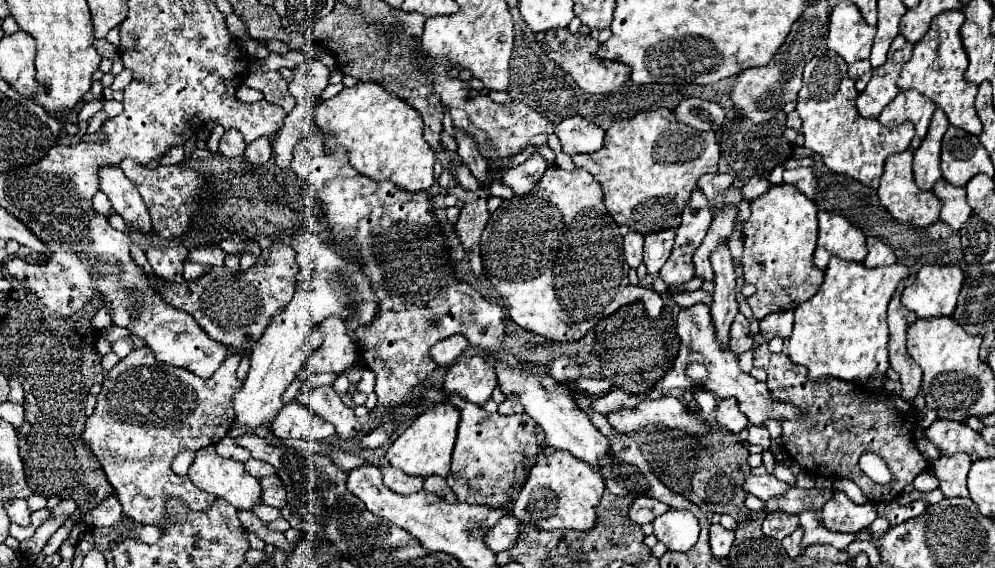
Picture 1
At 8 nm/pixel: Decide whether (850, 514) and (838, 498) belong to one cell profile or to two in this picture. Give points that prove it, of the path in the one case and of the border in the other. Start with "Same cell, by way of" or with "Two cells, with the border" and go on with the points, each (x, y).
Same cell, by way of (851, 513)

